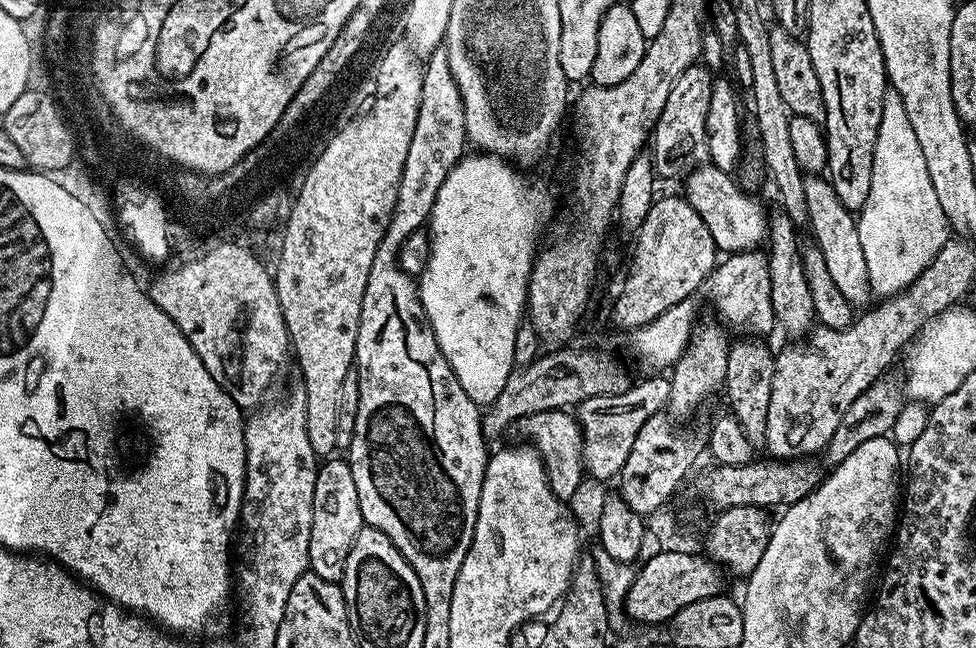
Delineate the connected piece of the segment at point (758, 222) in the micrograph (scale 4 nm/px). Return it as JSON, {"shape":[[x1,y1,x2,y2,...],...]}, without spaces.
{"shape":[[708,162,689,172,688,185,682,189,683,195,698,210,706,230,714,238,719,251,724,254,751,252,759,249,769,235,769,213,755,200,754,195,742,190,741,186,729,173,723,172,715,164]]}

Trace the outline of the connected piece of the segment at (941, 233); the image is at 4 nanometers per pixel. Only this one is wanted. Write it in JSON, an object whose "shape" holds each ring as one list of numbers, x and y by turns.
{"shape":[[891,90,884,93,884,105,882,106,882,122,878,126,878,142,874,146,874,170,870,178,870,198,866,198,866,206,858,214,856,221,858,226,858,238,862,238,862,254,866,257,866,268,870,270,870,286,877,297,892,297,898,292,911,286,916,278,943,248,950,237,950,225,946,214,942,214,942,206,938,197,934,195,934,186,930,186,930,173,926,171,926,158,922,158,922,146,918,146,918,138,914,135,914,126,910,126,910,118,906,118,906,106,902,106,902,98]]}

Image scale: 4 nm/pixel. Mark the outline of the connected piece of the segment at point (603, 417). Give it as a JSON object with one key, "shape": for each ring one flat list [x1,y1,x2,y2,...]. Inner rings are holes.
{"shape":[[652,374,641,384,633,383,622,394,586,398,578,406,580,429,584,432,584,471,596,480,619,477,626,458,634,447,638,432,650,418,661,415,668,407,672,381,667,375]]}

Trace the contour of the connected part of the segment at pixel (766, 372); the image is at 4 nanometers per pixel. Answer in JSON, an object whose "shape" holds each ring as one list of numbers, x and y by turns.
{"shape":[[744,338,729,345,726,378,723,395,728,395,731,415,735,416,746,430,746,438,750,438,753,449,765,447,766,414,770,410,770,389,774,387,775,353,770,352,765,341,758,338]]}

